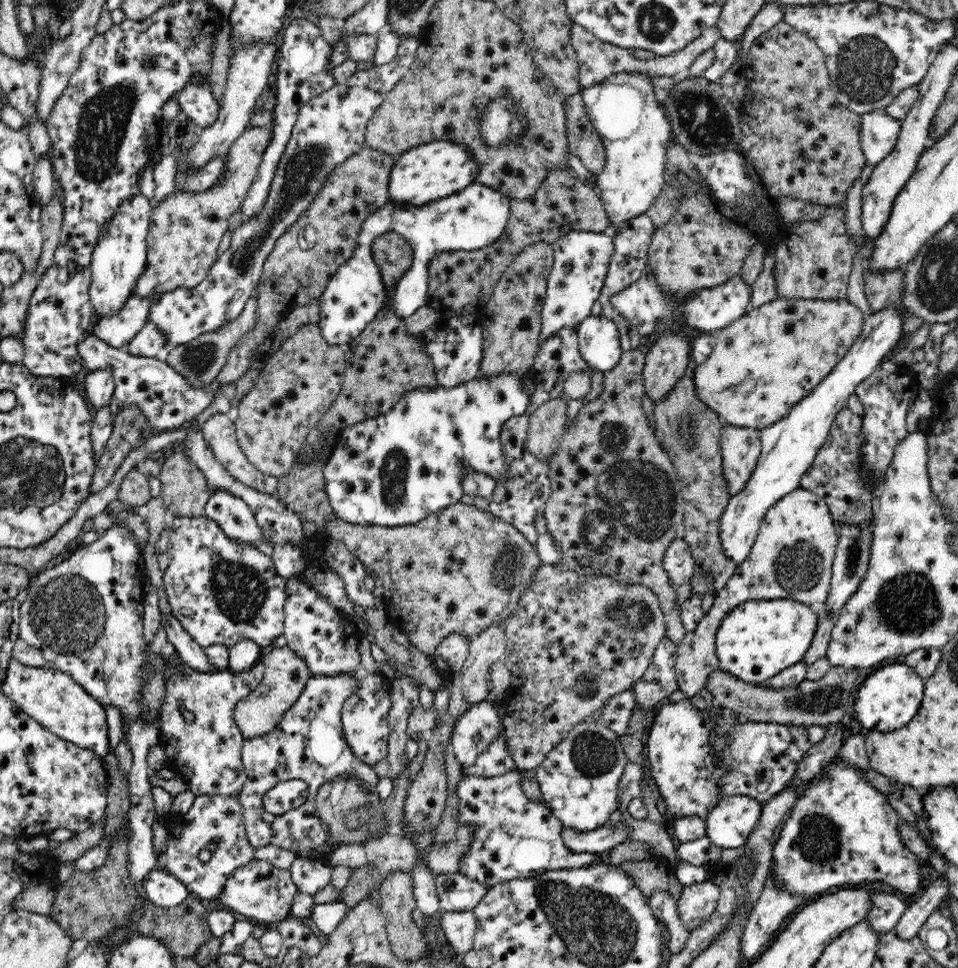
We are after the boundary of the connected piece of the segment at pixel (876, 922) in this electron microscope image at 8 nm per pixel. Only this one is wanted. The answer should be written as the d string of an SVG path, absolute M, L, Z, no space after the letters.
M881 892L873 896L873 904L867 914L867 921L877 933L894 930L913 898L898 892Z

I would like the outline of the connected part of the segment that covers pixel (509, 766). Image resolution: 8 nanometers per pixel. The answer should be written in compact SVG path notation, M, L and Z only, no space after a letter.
M501 734L486 752L477 756L476 762L469 767L462 767L462 775L470 776L500 776L516 769Z

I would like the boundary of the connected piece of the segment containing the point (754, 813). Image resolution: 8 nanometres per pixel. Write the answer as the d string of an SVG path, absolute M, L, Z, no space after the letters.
M744 795L724 797L710 808L706 821L706 836L716 846L738 848L756 828L763 804Z

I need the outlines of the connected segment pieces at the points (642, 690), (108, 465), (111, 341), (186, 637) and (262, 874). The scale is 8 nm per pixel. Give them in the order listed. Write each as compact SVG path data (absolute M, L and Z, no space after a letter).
M668 638L660 641L654 651L646 673L632 687L636 695L637 706L650 710L660 700L672 698L678 692L675 674L677 645Z
M138 408L115 409L113 431L101 456L96 459L89 496L108 486L124 458L132 452L132 448L138 447L145 426L146 417Z
M132 295L116 314L98 319L93 326L92 334L112 348L125 349L136 333L148 322L150 302L153 299Z
M162 616L162 625L168 635L168 643L179 655L179 658L193 670L197 672L216 672L217 670L207 659L205 648L196 643L190 634L184 630L183 626L174 616Z
M254 858L229 876L224 890L217 898L223 908L243 914L246 918L254 918L258 922L266 922L270 926L274 926L289 916L290 906L292 906L296 892L298 889L291 880L289 870L280 870L280 868L272 866L267 860Z

